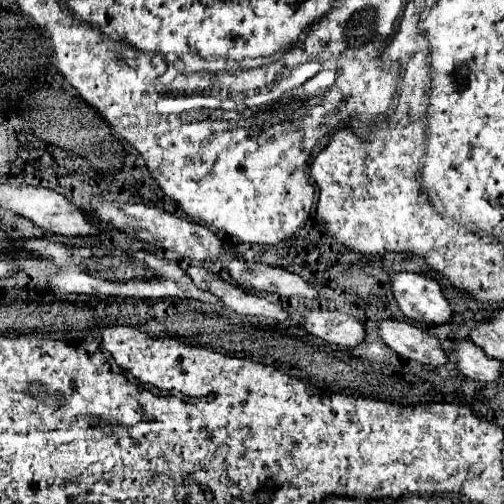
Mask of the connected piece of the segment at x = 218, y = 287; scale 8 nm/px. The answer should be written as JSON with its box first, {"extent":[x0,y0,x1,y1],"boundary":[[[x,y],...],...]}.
{"extent":[207,273,287,321],"boundary":[[[209,273],[207,291],[211,291],[231,311],[237,311],[243,315],[269,315],[277,321],[287,319],[287,311],[279,303],[269,303],[267,299],[257,297],[253,293],[247,293],[241,287],[219,279],[213,273]]]}

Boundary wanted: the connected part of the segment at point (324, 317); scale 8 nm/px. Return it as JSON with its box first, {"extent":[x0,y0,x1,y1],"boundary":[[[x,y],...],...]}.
{"extent":[301,309,365,347],"boundary":[[[311,309],[301,317],[301,325],[307,333],[345,347],[355,347],[365,337],[363,325],[339,309]]]}

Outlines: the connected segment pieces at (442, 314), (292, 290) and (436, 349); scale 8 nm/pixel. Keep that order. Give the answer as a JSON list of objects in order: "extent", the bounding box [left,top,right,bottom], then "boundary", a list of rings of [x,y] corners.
[{"extent":[391,271,451,323],"boundary":[[[399,271],[391,277],[393,295],[407,319],[419,323],[445,323],[451,317],[451,307],[441,293],[441,287],[423,275]]]},{"extent":[229,259,317,299],"boundary":[[[233,259],[229,263],[229,275],[241,287],[253,287],[259,291],[269,291],[269,293],[277,293],[281,297],[293,297],[293,295],[307,297],[307,299],[317,297],[317,291],[313,287],[309,287],[305,279],[301,279],[299,275],[289,273],[281,267]]]},{"extent":[377,319,447,365],"boundary":[[[383,319],[377,321],[377,333],[387,347],[391,347],[395,353],[399,353],[405,359],[429,365],[441,365],[447,361],[439,345],[439,339],[427,335],[423,329],[411,323]]]}]

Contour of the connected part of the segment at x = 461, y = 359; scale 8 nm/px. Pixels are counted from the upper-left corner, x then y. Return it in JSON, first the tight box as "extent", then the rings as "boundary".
{"extent":[451,339,501,381],"boundary":[[[461,339],[461,341],[451,341],[451,355],[455,359],[457,371],[463,373],[469,379],[475,381],[495,381],[499,379],[501,371],[501,361],[487,357],[473,341]]]}

